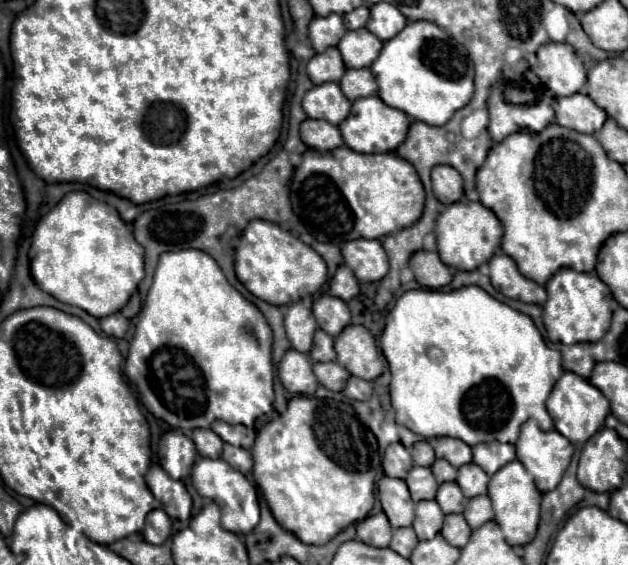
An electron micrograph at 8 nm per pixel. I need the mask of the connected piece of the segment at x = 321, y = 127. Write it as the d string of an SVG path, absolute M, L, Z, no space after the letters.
M307 118L301 124L301 140L315 150L333 150L335 146L343 144L339 128L329 124L327 120L311 120Z

